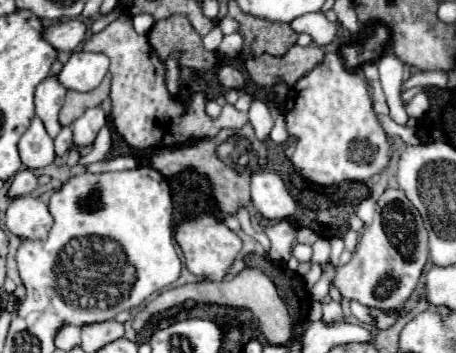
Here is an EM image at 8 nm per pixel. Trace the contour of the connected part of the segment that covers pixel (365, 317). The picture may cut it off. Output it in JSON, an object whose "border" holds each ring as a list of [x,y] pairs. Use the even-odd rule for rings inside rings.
{"border":[[[352,302],[352,314],[358,318],[360,324],[366,324],[366,326],[376,326],[376,318],[370,314],[370,308],[358,304],[358,302]]]}

